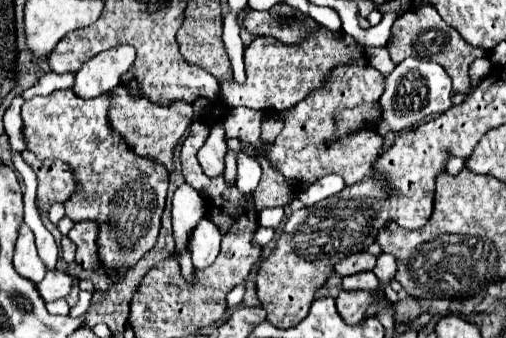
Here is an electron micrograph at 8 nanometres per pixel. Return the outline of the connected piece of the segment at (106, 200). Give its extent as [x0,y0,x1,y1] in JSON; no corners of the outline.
[24,89,168,279]

